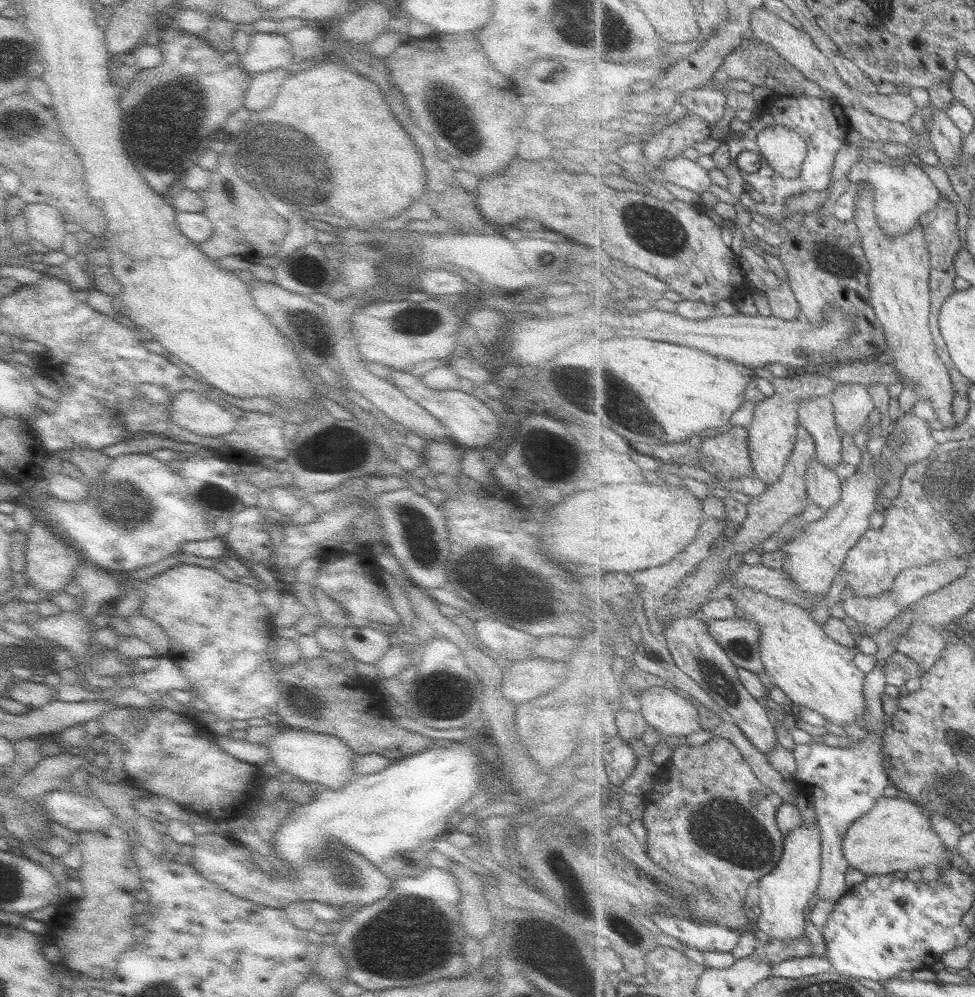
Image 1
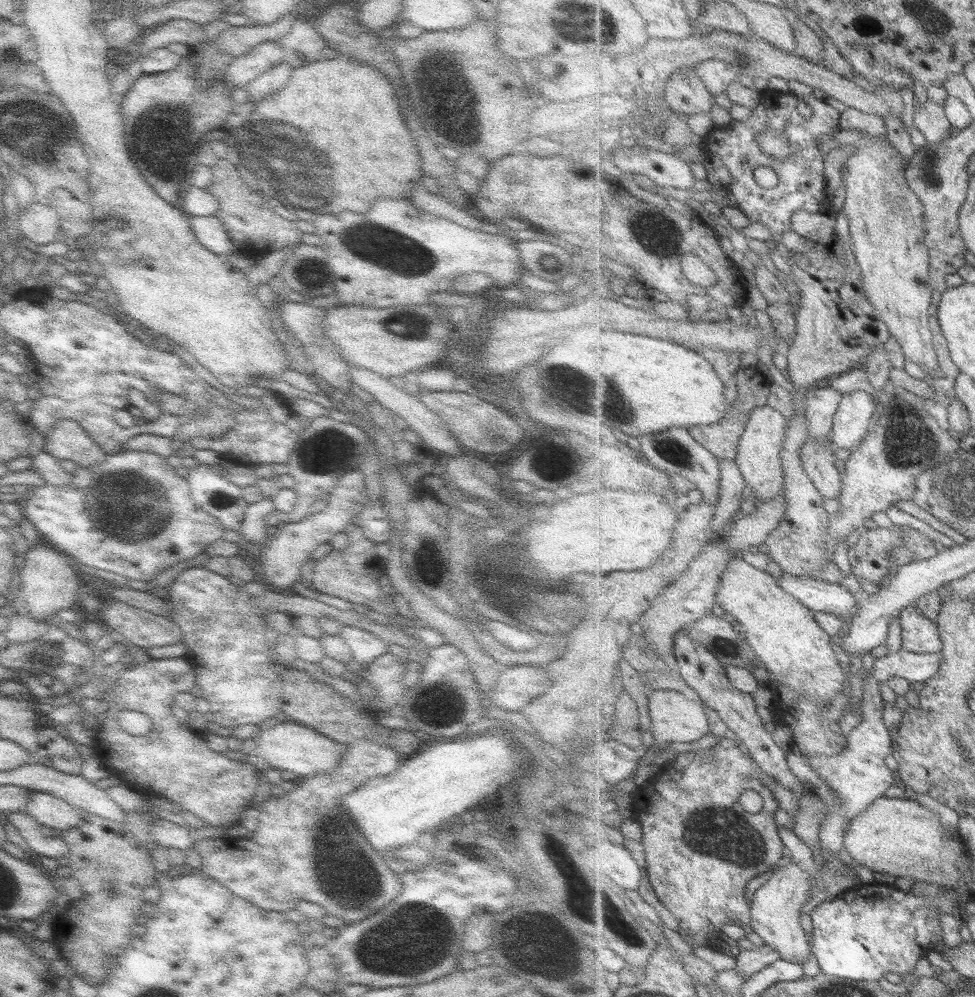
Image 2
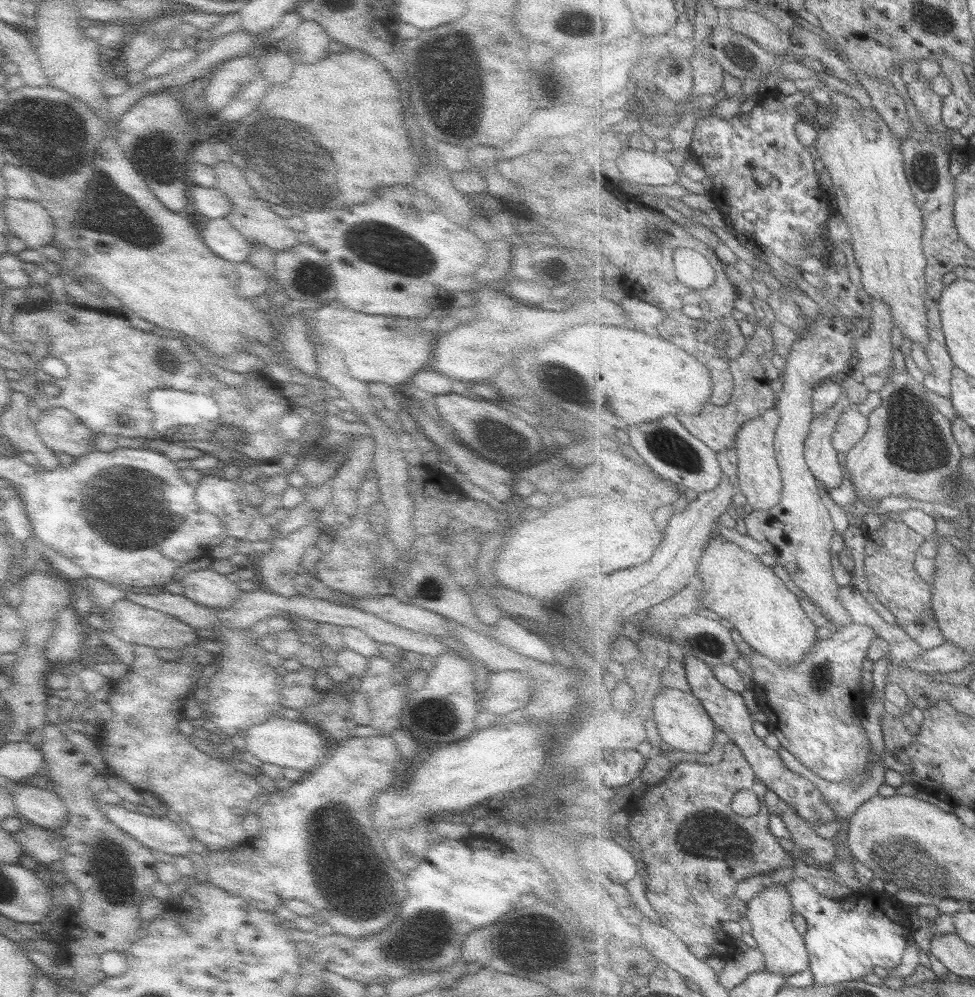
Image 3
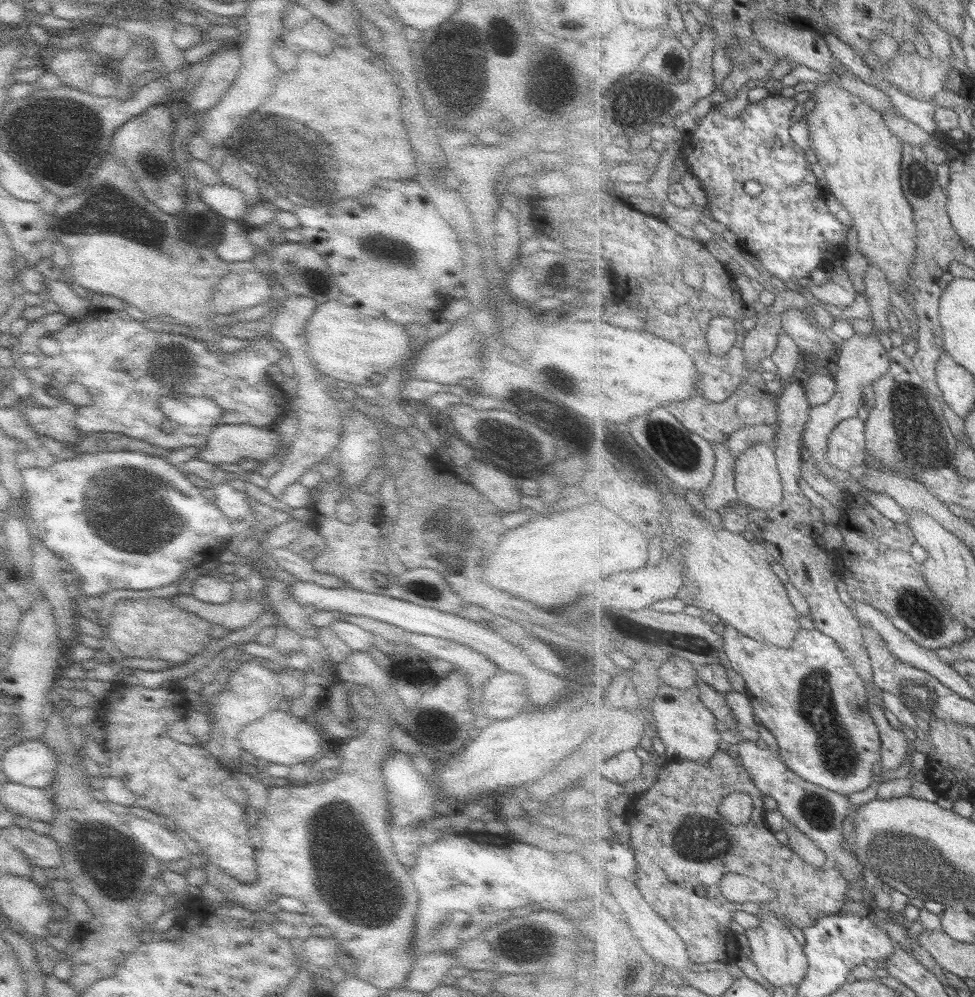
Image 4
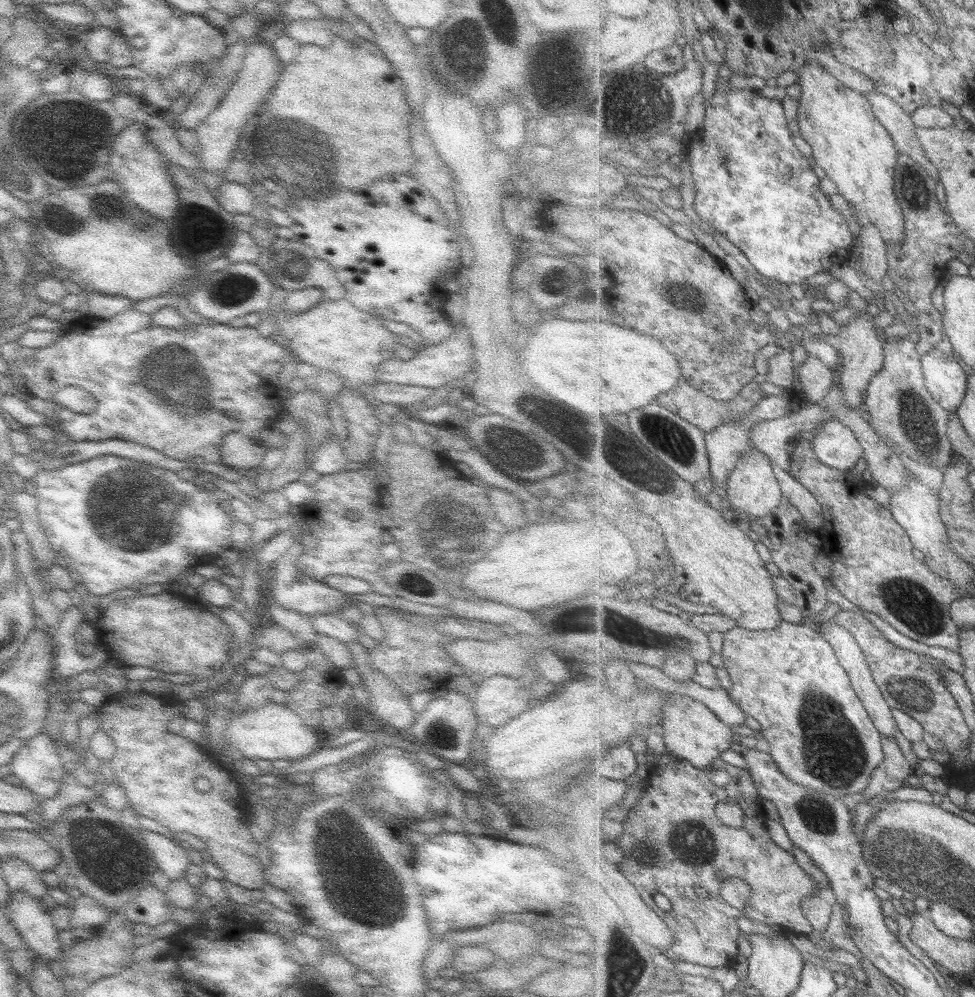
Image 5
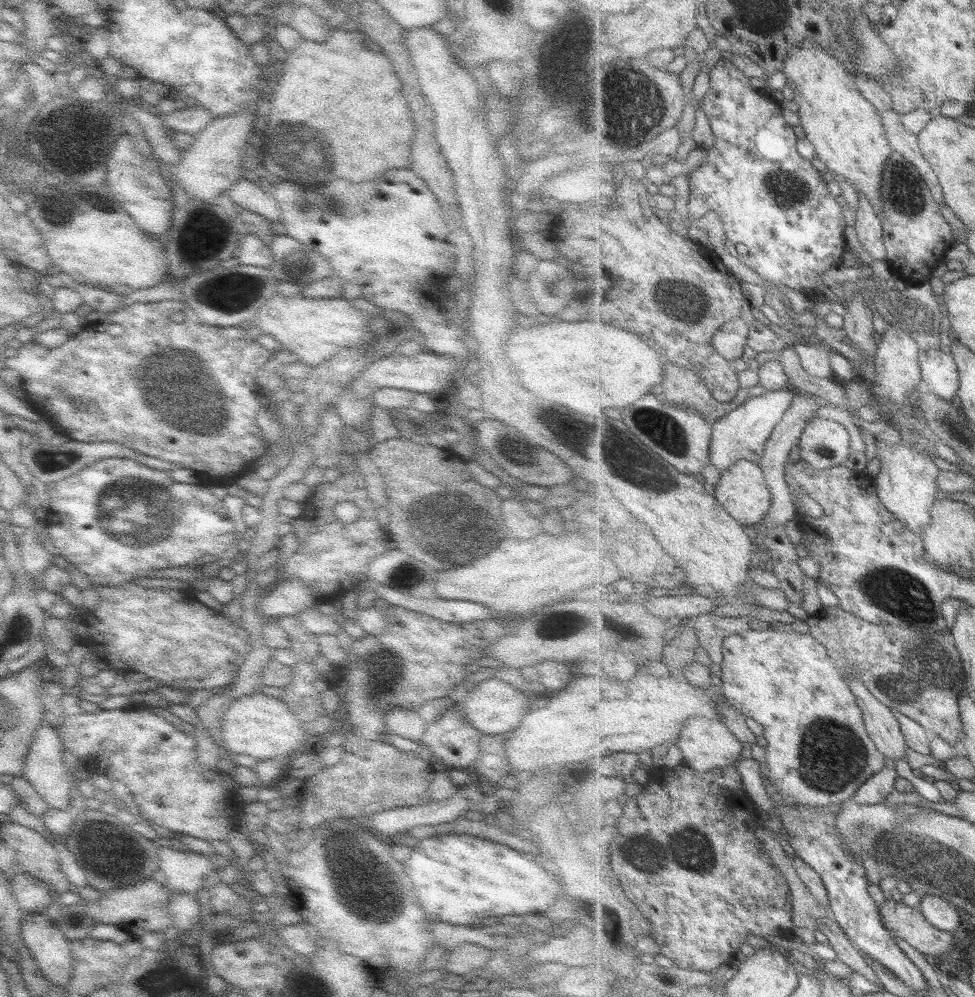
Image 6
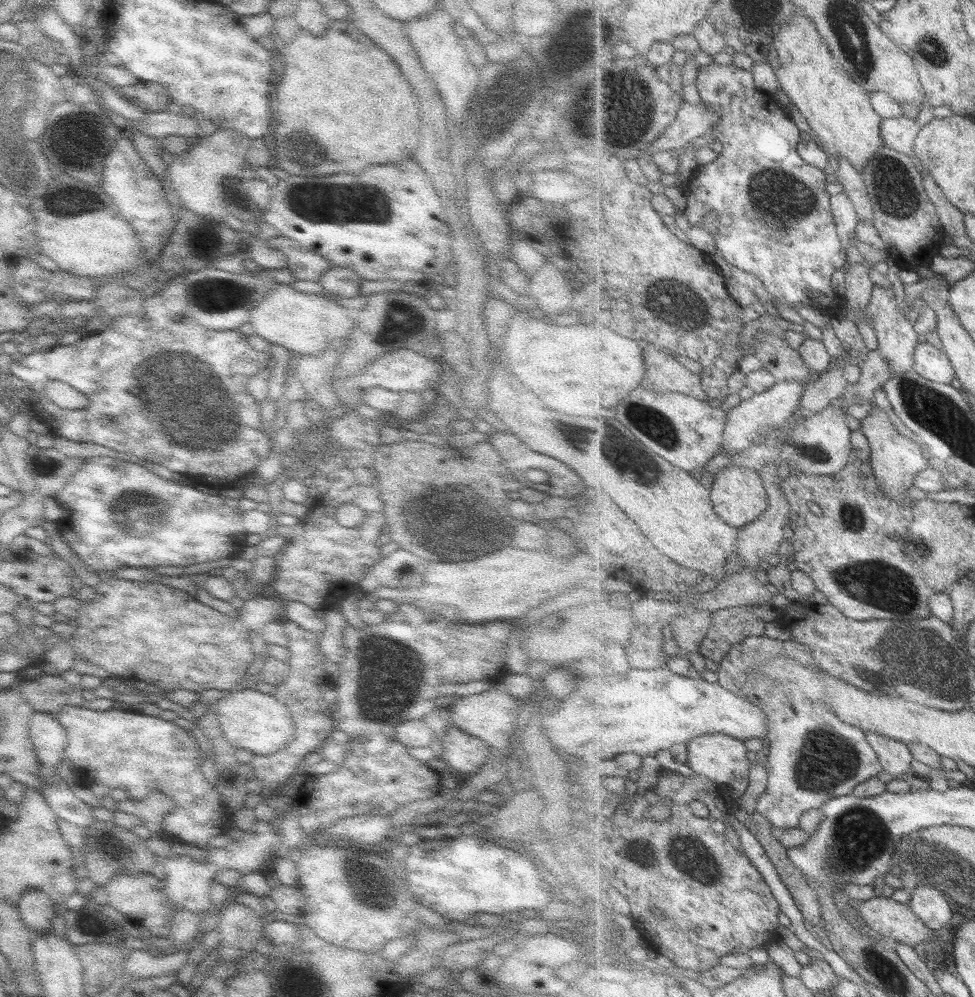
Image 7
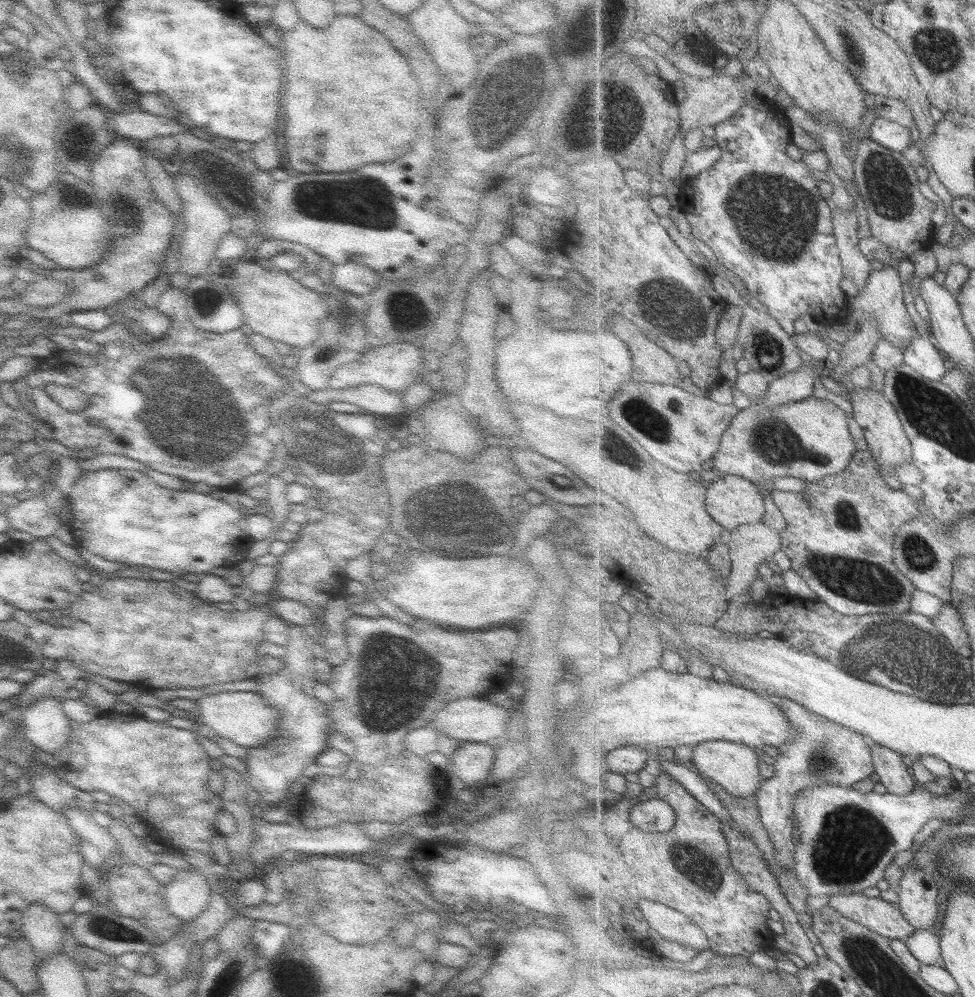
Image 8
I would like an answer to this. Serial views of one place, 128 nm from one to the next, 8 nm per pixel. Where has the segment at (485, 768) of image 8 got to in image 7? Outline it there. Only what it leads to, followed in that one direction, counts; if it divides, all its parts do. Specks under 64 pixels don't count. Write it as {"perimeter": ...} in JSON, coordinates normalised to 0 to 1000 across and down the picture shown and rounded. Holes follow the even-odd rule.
{"perimeter":[[[458,729],[452,739],[454,759],[473,780],[483,778],[501,761],[503,749],[492,740],[480,737],[469,729]]]}

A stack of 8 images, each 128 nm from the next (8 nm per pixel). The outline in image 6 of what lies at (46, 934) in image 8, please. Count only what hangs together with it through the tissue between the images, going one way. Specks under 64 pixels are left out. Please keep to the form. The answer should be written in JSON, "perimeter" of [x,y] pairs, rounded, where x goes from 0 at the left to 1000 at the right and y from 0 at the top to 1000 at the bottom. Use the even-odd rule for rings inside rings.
{"perimeter":[[[28,876],[15,877],[10,888],[25,917],[45,915],[55,900],[46,887]]]}

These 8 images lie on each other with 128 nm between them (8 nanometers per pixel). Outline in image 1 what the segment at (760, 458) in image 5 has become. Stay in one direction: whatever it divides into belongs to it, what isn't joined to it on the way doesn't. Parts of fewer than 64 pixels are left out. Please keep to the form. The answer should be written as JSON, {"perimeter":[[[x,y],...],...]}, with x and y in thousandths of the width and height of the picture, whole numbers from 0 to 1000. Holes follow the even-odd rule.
{"perimeter":[[[828,372],[825,377],[793,378],[794,396],[779,401],[772,410],[772,420],[768,427],[768,449],[773,467],[773,477],[789,487],[797,483],[814,453],[817,429],[821,428],[818,409],[823,401],[833,397],[852,397],[861,387],[845,375]]]}

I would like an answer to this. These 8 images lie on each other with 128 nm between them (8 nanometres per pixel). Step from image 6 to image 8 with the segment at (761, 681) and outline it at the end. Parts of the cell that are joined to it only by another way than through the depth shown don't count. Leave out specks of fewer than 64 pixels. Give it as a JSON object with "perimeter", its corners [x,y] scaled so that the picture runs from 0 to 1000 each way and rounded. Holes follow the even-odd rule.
{"perimeter":[[[783,696],[787,702],[799,702],[803,706],[803,715],[811,720],[811,727],[815,727],[817,740],[811,746],[798,750],[798,757],[794,760],[794,777],[786,781],[776,794],[776,806],[782,818],[784,831],[794,847],[796,864],[808,876],[814,875],[814,855],[817,850],[813,841],[813,832],[817,829],[814,819],[814,805],[819,795],[835,788],[845,786],[861,786],[875,788],[897,776],[896,760],[891,740],[881,734],[875,734],[863,726],[846,722],[845,719],[830,714],[828,710],[799,698]]]}

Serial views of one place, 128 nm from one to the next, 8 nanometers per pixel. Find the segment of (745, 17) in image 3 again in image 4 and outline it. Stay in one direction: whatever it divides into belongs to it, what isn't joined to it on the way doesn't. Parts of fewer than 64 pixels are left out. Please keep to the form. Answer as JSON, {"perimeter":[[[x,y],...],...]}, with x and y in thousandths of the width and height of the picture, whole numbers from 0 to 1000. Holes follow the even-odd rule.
{"perimeter":[[[777,18],[772,21],[772,30],[773,37],[779,45],[789,54],[794,54],[796,58],[801,60],[805,59],[814,65],[824,65],[849,75],[862,72],[859,68],[863,66],[863,62],[859,62],[855,58],[851,46],[842,34],[796,23],[791,19],[783,20],[783,18]]]}

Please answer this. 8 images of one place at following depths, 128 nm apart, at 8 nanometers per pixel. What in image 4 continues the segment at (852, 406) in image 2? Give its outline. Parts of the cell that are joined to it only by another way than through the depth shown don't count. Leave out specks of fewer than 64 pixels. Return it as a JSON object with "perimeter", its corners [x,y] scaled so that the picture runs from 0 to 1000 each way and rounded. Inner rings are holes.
{"perimeter":[[[875,418],[862,423],[850,438],[848,459],[853,466],[863,471],[870,472],[874,467],[883,467],[888,458],[888,425],[880,418]]]}

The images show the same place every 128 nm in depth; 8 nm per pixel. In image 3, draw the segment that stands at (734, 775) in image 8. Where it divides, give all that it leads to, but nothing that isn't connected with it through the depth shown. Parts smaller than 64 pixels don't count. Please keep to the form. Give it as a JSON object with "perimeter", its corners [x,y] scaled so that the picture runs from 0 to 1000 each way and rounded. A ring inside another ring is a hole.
{"perimeter":[[[679,690],[670,702],[671,724],[674,727],[677,740],[689,752],[703,755],[723,756],[731,750],[733,745],[733,734],[736,732],[733,724],[725,715],[716,699],[710,695],[701,694],[695,691]]]}

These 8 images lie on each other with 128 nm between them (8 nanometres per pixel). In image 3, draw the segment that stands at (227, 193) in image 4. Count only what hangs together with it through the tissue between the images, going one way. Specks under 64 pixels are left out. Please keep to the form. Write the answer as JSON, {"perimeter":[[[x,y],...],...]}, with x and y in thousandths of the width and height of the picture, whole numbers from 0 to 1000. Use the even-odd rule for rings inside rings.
{"perimeter":[[[200,186],[196,189],[196,199],[198,205],[193,213],[203,216],[207,221],[231,218],[239,209],[233,197],[218,188]]]}

